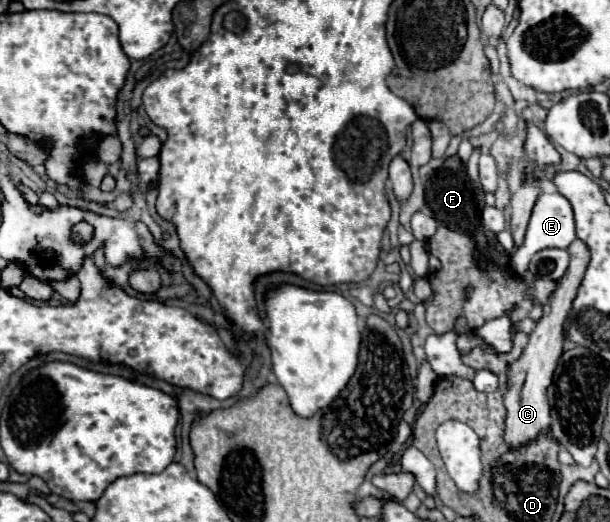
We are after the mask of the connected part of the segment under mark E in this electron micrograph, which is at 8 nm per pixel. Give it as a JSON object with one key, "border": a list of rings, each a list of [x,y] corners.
{"border":[[[551,192],[551,194],[541,194],[533,206],[533,214],[525,232],[525,240],[523,244],[511,254],[509,258],[509,266],[513,268],[513,272],[517,272],[519,276],[527,270],[529,260],[535,252],[543,250],[543,248],[567,248],[573,240],[575,240],[575,220],[573,220],[573,208],[569,204],[569,200],[565,196],[561,196],[559,192]]]}

